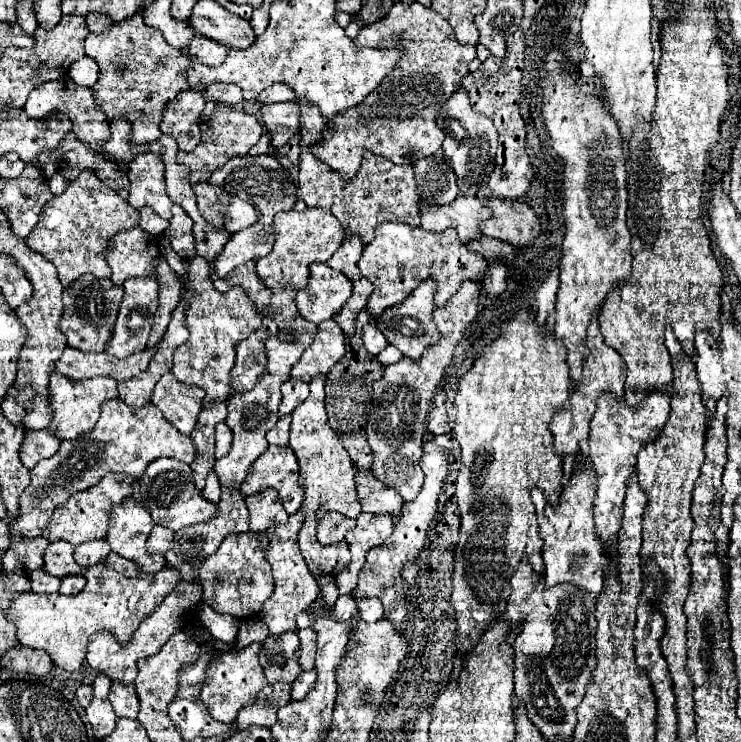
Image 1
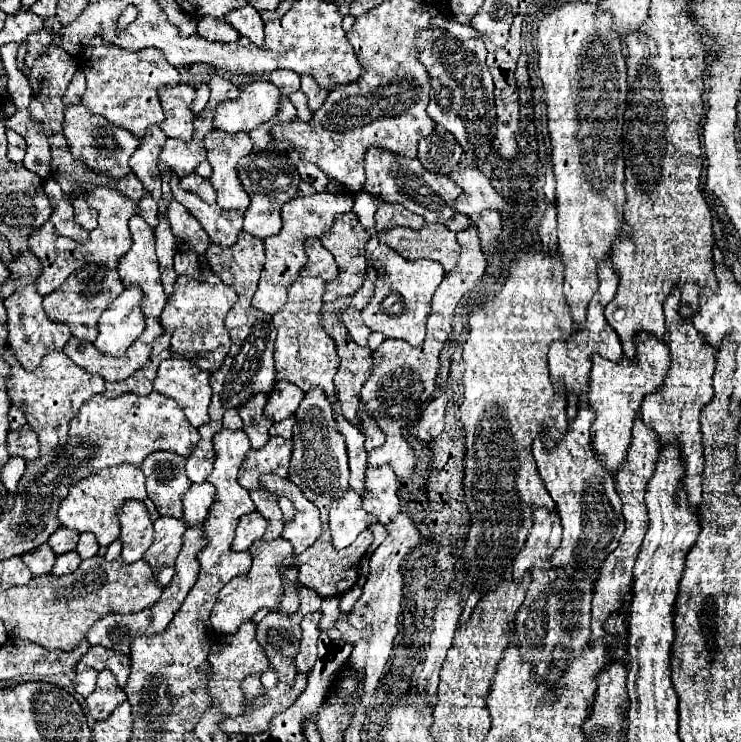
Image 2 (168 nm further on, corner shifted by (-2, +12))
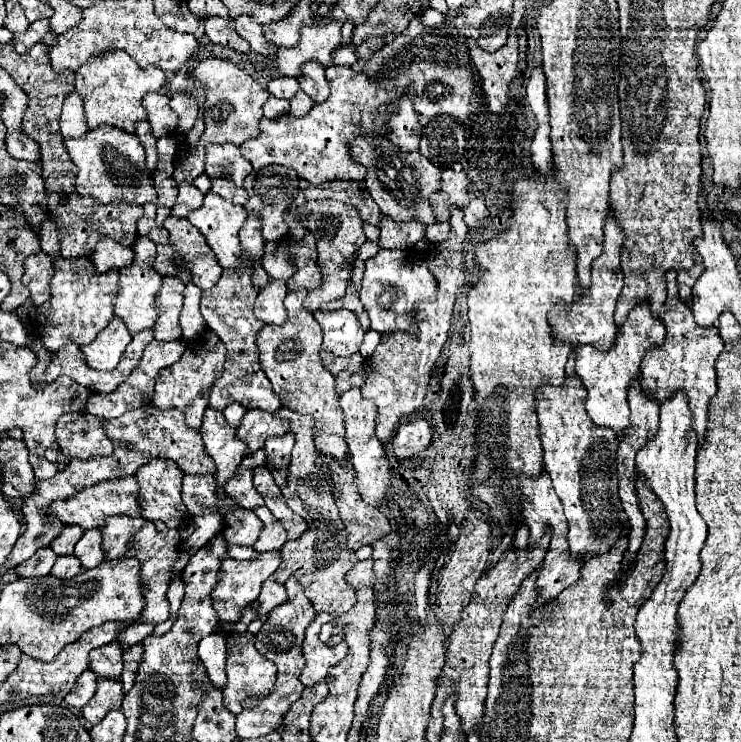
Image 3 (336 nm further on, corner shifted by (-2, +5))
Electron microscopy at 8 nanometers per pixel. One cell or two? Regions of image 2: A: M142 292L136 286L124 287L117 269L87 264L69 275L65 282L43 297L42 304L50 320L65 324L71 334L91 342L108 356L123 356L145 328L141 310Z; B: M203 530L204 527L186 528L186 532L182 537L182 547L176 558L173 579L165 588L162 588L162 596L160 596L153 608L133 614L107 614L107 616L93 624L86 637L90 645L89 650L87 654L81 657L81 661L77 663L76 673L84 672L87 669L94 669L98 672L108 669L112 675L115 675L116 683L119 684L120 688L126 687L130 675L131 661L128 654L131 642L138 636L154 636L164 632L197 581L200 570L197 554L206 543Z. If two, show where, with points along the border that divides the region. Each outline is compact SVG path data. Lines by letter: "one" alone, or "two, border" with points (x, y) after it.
A: two, border (125, 288), (102, 312), (97, 322), (97, 335), (92, 343)
B: two, border (90, 646), (99, 644), (114, 648), (127, 655)

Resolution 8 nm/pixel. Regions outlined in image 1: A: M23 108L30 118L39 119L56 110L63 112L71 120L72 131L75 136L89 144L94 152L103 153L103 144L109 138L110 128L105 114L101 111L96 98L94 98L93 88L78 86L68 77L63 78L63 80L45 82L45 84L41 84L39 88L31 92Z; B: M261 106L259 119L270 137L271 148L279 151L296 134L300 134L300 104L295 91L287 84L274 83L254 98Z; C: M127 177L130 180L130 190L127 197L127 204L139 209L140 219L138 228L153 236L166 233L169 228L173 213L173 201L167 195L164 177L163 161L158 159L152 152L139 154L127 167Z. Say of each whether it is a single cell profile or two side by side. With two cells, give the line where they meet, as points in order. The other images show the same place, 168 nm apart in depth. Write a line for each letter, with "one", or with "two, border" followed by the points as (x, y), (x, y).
A: one
B: two, border (295, 101), (276, 101), (265, 103), (261, 107)
C: two, border (139, 209), (144, 206), (150, 207), (169, 221)

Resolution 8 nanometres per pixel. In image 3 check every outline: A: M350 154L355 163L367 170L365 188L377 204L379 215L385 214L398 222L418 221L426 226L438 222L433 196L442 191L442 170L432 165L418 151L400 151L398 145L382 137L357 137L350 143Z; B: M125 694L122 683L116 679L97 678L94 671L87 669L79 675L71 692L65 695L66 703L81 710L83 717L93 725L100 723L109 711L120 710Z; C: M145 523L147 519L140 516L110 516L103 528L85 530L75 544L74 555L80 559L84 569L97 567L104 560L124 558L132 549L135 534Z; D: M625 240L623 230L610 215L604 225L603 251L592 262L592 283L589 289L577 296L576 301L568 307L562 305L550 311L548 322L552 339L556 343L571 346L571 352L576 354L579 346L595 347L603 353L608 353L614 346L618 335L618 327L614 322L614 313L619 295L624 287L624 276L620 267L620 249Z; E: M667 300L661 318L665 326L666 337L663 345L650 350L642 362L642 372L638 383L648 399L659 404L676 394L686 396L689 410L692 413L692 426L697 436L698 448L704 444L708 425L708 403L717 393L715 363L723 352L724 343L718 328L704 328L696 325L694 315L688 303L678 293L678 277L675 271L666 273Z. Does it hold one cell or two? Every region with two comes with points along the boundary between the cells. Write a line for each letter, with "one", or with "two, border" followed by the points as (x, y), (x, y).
A: one
B: two, border (98, 678), (95, 682), (94, 693), (81, 709)
C: two, border (101, 528), (101, 549), (106, 559)
D: one
E: one

